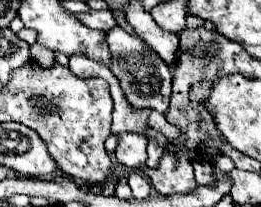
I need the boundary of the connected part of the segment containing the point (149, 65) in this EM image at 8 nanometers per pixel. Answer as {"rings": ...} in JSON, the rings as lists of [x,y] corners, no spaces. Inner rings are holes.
{"rings":[[[113,27],[105,33],[105,41],[109,43],[109,51],[113,55],[113,63],[109,65],[111,73],[119,79],[125,99],[133,109],[157,109],[165,113],[169,107],[171,95],[171,69],[167,63],[161,63],[161,57],[137,35],[127,33],[121,27]]]}

